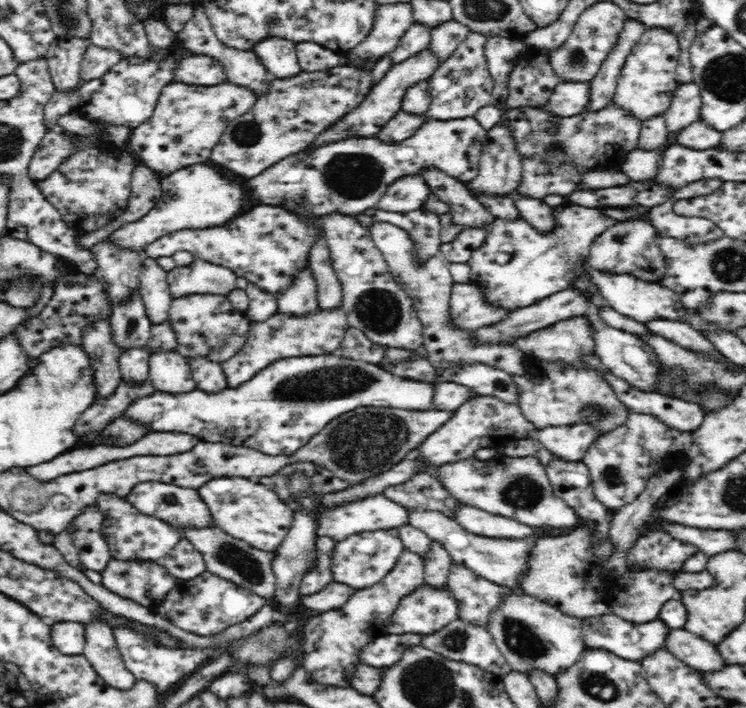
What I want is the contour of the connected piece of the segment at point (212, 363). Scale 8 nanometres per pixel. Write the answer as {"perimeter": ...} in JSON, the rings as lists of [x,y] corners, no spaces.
{"perimeter":[[[196,355],[188,361],[193,370],[196,389],[208,394],[216,394],[216,392],[222,392],[229,387],[221,363],[206,357],[206,355]]]}

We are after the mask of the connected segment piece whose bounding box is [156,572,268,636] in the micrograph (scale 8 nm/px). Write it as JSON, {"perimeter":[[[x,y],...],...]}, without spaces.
{"perimeter":[[[204,572],[194,580],[182,582],[182,586],[178,586],[178,590],[174,590],[174,594],[169,594],[163,604],[156,608],[156,611],[162,616],[166,616],[168,622],[182,630],[200,636],[210,636],[210,634],[218,634],[222,630],[226,630],[228,626],[234,626],[234,624],[250,618],[262,606],[268,604],[266,600],[232,581],[211,572]]]}

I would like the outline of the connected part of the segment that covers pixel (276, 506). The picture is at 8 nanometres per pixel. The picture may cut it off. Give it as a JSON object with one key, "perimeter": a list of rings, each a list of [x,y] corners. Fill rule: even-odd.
{"perimeter":[[[233,477],[214,478],[201,488],[198,493],[206,502],[215,526],[220,527],[226,534],[234,538],[240,538],[250,546],[264,552],[273,552],[275,548],[286,538],[292,518],[294,518],[294,506],[289,506],[278,498],[276,493],[268,487],[256,483],[254,480]]]}

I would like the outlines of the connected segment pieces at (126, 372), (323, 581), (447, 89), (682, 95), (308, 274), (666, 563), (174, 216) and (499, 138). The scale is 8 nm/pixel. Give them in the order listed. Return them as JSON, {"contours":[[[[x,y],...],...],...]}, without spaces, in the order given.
{"contours":[[[[145,346],[122,347],[119,358],[121,380],[133,384],[149,380],[149,356],[150,353]]],[[[326,536],[314,540],[314,545],[316,545],[316,566],[312,566],[304,574],[302,586],[299,588],[300,596],[321,592],[324,587],[333,581],[331,552],[334,550],[335,543],[334,539]]],[[[472,33],[460,42],[456,51],[427,79],[431,103],[427,111],[428,118],[433,120],[447,120],[456,118],[469,118],[476,112],[490,104],[494,86],[493,76],[487,67],[485,54],[487,39],[483,35]]],[[[679,83],[673,92],[671,106],[665,111],[666,126],[669,131],[679,131],[700,119],[702,101],[699,86]]],[[[309,265],[298,268],[292,284],[276,294],[278,310],[282,314],[302,315],[317,307],[317,282]]],[[[645,534],[628,553],[627,568],[658,567],[677,572],[681,570],[682,562],[696,552],[698,550],[682,546],[682,542],[674,542],[674,538],[668,538],[666,534]]],[[[208,162],[181,168],[162,178],[161,189],[162,198],[158,199],[155,207],[149,210],[146,216],[142,216],[136,222],[124,224],[105,239],[111,240],[118,248],[127,248],[144,256],[143,247],[157,238],[177,230],[221,228],[240,212],[250,208],[242,184],[212,168],[212,164]]],[[[502,117],[501,122],[487,131],[486,141],[480,153],[478,174],[465,183],[471,194],[491,194],[492,196],[508,196],[517,190],[523,173],[523,158],[518,151],[518,142],[512,131],[511,120]]]]}

